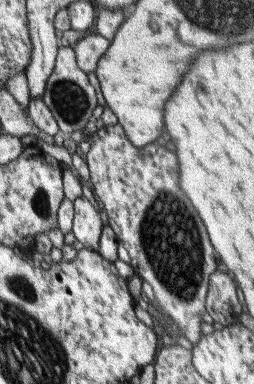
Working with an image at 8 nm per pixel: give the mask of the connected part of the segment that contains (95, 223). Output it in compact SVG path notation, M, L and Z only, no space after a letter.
M84 196L78 197L73 203L75 214L71 231L84 248L98 251L103 230L100 211Z

